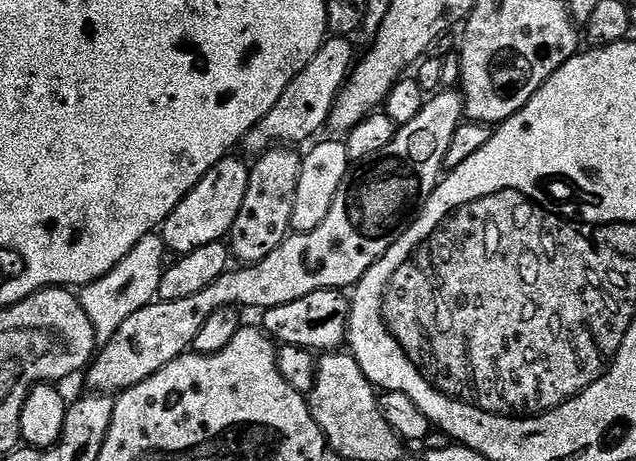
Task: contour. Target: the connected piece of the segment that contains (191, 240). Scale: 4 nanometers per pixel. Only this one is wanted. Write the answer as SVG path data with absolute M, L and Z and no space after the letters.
M226 157L207 172L183 197L183 201L166 217L159 234L170 252L177 251L178 256L190 255L195 249L203 249L203 245L222 242L235 225L235 217L239 217L239 209L243 205L243 197L247 197L249 188L250 164L241 159Z

